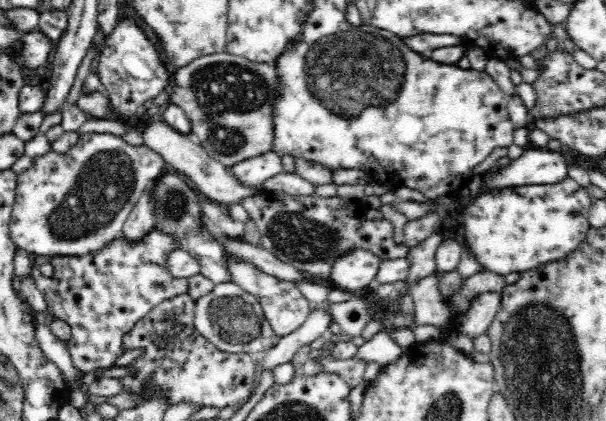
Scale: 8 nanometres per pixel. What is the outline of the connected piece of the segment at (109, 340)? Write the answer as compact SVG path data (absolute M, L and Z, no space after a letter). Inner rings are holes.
M154 228L140 241L127 240L122 234L87 255L36 255L31 276L47 303L47 313L71 326L67 347L77 372L85 375L117 366L115 361L126 351L125 334L159 303L188 294L188 278L173 277L167 269L169 256L179 248L173 235ZM43 263L55 267L52 277L39 272Z

